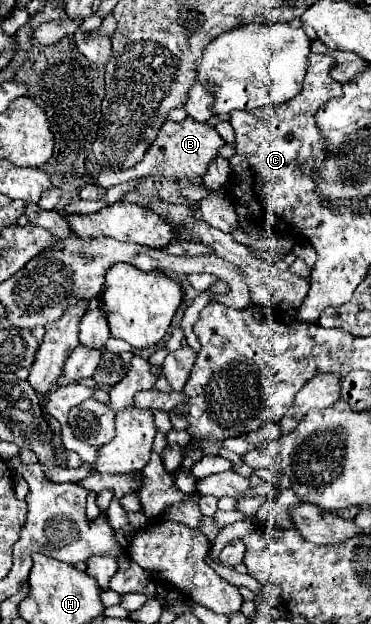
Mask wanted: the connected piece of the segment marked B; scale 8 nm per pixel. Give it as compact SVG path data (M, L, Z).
M185 118L181 122L165 122L155 138L155 142L151 144L151 148L147 150L145 158L141 162L137 162L133 168L129 170L101 170L97 184L103 188L121 184L121 182L131 182L143 176L163 176L163 178L171 178L171 180L191 180L191 178L203 178L209 164L219 156L219 148L225 146L225 140L215 132L215 128L195 122L191 118Z

